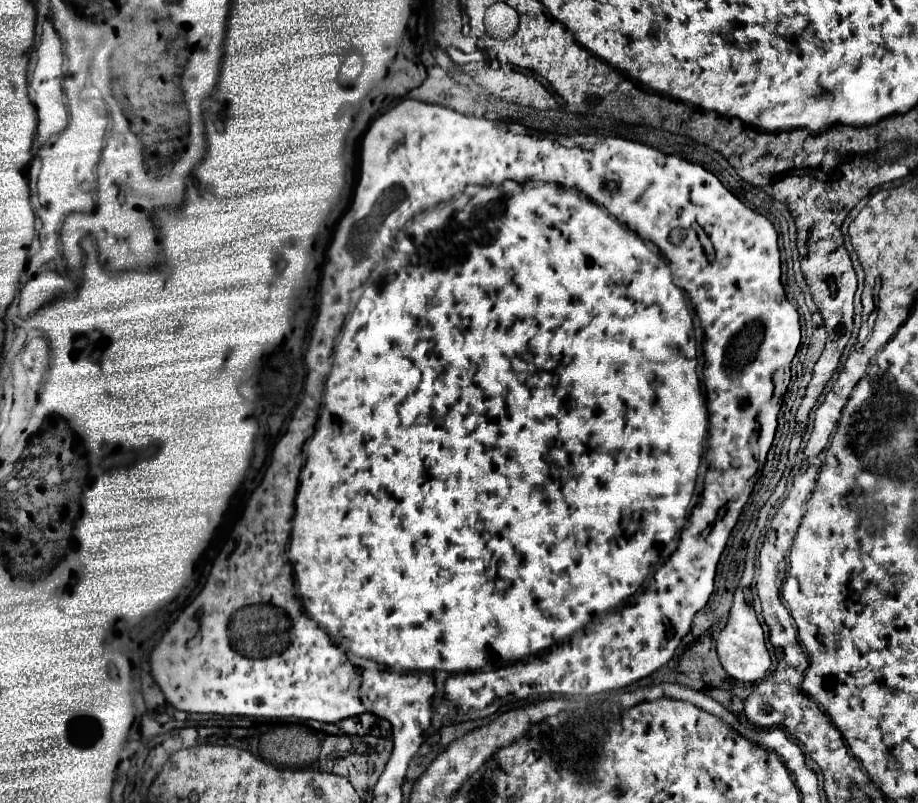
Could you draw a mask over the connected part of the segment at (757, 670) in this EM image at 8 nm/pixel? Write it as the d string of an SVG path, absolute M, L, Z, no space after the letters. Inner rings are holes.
M744 584L738 586L738 590L734 592L734 604L730 610L730 618L718 636L716 650L718 650L718 658L720 658L722 668L734 680L756 682L756 680L764 678L764 674L770 668L770 654L768 654L766 644L764 644L764 632L762 632L762 626L754 614L754 608L744 598Z

